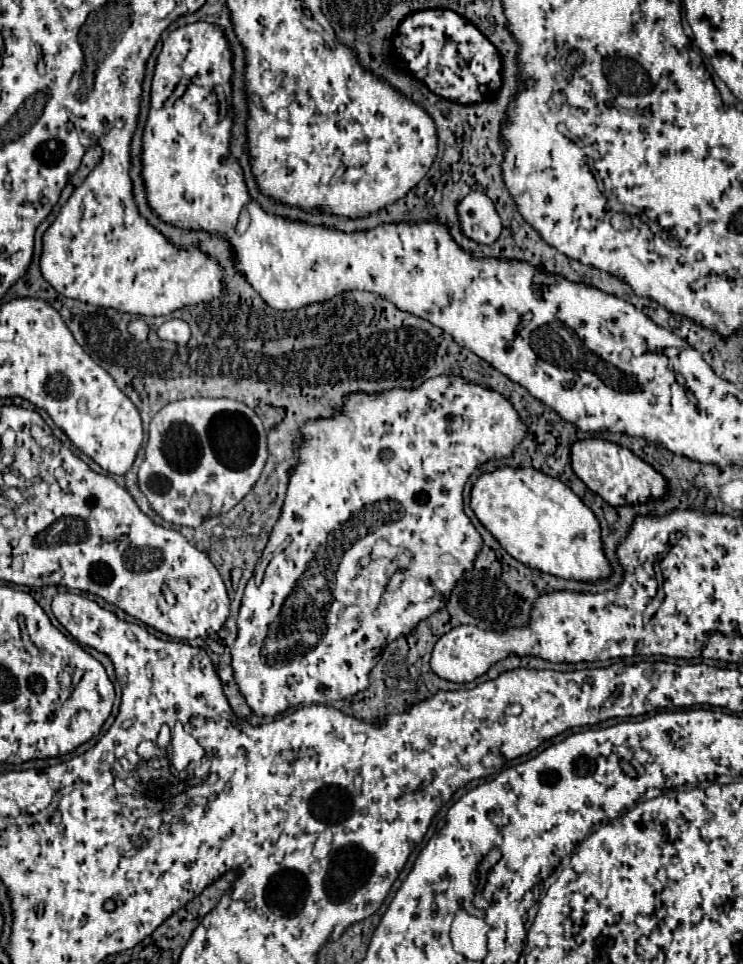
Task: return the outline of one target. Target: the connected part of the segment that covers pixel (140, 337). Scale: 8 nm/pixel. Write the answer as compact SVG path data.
M135 319L129 323L129 333L135 341L147 341L149 337L149 325L143 319Z

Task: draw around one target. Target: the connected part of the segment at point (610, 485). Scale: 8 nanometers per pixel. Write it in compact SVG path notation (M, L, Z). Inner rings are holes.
M579 439L571 445L571 467L575 475L599 497L603 497L609 505L627 505L627 503L643 503L649 497L661 497L667 481L663 475L651 469L641 457L631 453L629 449L605 441L605 439Z

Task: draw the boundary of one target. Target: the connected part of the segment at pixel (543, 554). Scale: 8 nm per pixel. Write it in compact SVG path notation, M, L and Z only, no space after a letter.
M497 467L491 473L479 475L471 489L471 509L511 557L533 569L577 581L597 581L609 575L609 561L605 559L601 545L601 529L591 509L585 507L565 483L533 467Z

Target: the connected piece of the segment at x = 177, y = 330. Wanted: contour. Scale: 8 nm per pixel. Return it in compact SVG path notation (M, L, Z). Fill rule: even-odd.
M171 319L171 321L165 321L157 335L161 339L167 339L167 341L173 341L177 345L187 345L189 343L189 325L181 319Z

